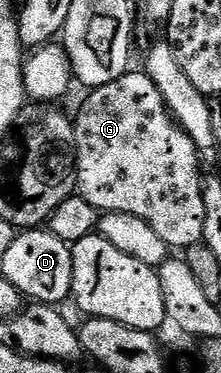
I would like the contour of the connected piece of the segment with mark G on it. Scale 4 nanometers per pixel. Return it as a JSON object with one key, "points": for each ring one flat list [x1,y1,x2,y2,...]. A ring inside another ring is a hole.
{"points":[[129,69,125,75,102,85,74,115,76,125,76,190,98,213,117,211,142,217,170,249,183,249,203,240,204,179,200,175,202,160,194,141,172,118,162,93,143,70]]}

